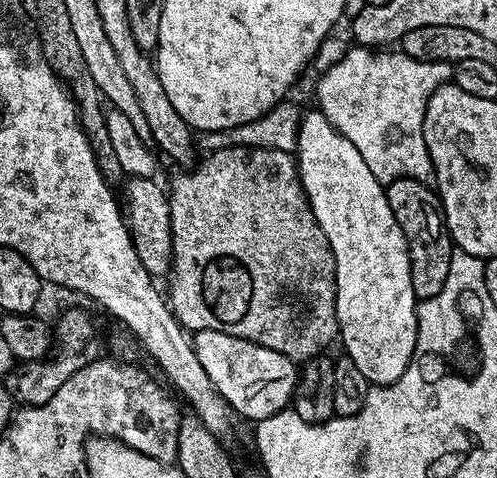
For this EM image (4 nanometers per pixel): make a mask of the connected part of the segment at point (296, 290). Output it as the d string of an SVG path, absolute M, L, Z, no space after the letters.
M226 145L217 147L212 150L213 154L206 159L205 162L194 164L188 171L181 171L177 178L173 181L173 186L168 186L169 210L171 211L171 235L173 236L173 267L168 274L169 289L167 288L167 300L170 309L173 310L173 316L186 331L196 331L199 329L210 329L211 331L223 331L223 335L235 335L239 339L247 339L251 343L259 343L259 347L271 347L271 351L279 351L279 355L287 355L295 362L304 363L312 359L312 357L324 354L329 344L334 344L337 332L337 280L335 279L335 259L331 251L331 243L327 243L327 235L323 235L323 227L319 227L319 223L315 219L315 215L309 206L307 195L301 186L301 177L297 174L297 159L292 152L275 149L258 149L249 145Z

